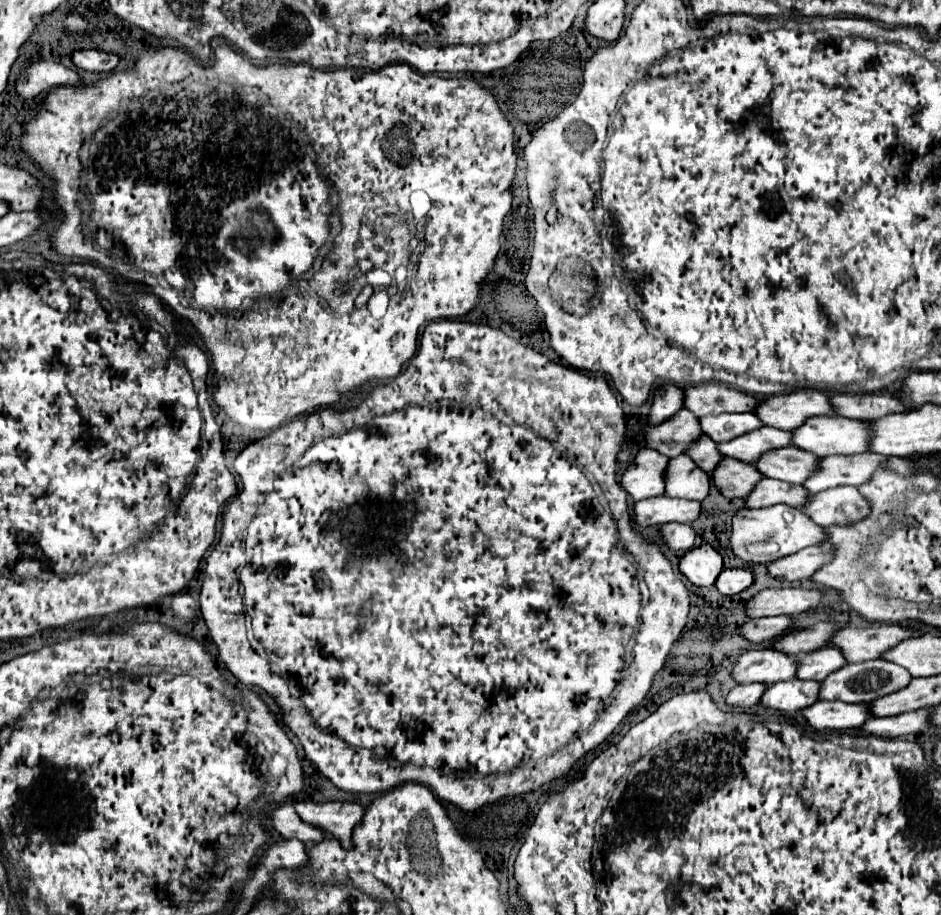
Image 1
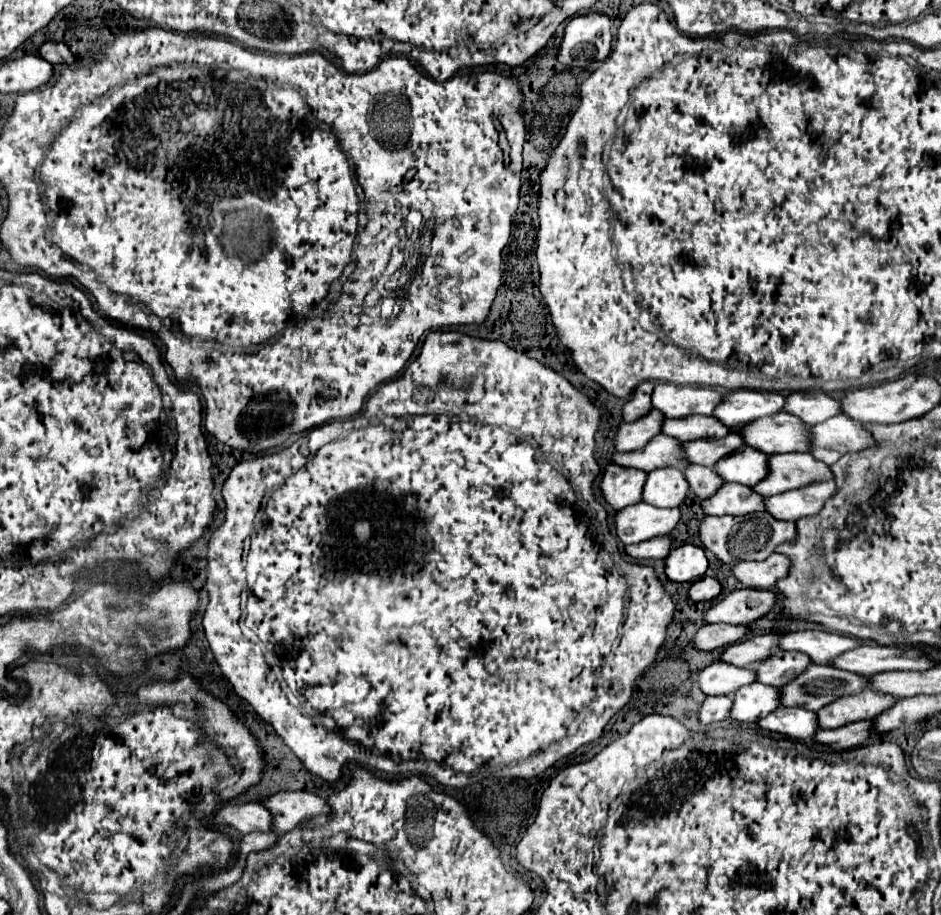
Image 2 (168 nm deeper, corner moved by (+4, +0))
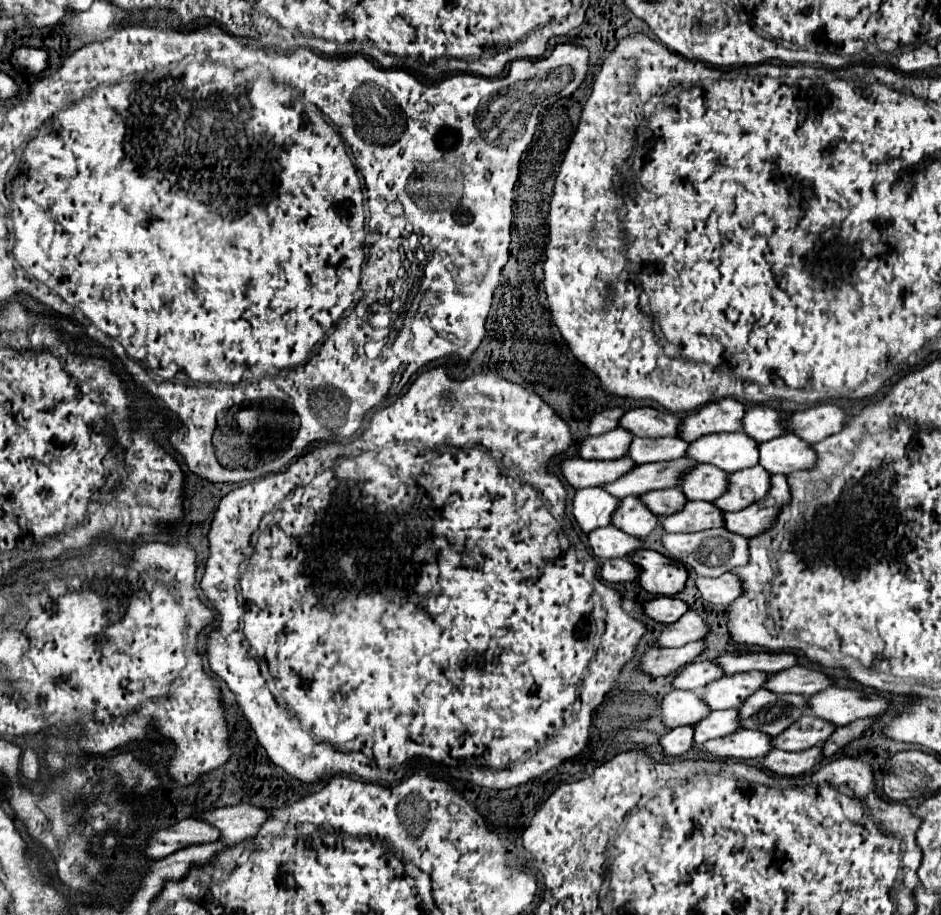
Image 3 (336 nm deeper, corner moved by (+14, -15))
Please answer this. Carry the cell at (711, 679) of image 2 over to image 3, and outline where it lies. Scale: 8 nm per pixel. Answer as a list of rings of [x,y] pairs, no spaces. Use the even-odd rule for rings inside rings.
[[[672,690],[662,698],[662,720],[666,726],[686,726],[696,724],[702,720],[702,716],[708,716],[710,708],[706,708],[706,702],[702,700],[702,694],[698,692],[686,692],[686,690]]]

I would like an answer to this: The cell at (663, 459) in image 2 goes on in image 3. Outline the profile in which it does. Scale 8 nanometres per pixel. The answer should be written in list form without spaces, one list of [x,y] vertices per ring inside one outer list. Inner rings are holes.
[[[572,458],[562,462],[562,474],[574,488],[588,488],[588,486],[602,486],[612,484],[618,476],[624,476],[634,468],[632,460],[618,458],[618,460],[584,460]]]

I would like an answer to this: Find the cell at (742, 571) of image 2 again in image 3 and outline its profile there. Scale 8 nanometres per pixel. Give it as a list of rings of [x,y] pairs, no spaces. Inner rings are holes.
[[[726,572],[718,578],[696,578],[696,586],[704,600],[724,606],[730,606],[730,602],[734,602],[744,592],[742,580],[732,572]]]

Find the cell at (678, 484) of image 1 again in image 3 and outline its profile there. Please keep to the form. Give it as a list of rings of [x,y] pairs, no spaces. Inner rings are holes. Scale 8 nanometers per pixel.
[[[628,496],[612,514],[612,526],[636,538],[646,538],[658,526],[658,516],[650,514],[650,508],[642,504],[640,496]]]

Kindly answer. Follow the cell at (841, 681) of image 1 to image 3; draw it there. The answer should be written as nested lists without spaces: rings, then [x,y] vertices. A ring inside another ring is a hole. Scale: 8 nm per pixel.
[[[762,688],[742,704],[740,726],[778,736],[778,732],[784,732],[798,716],[810,712],[806,700],[808,696],[766,692],[766,688]]]

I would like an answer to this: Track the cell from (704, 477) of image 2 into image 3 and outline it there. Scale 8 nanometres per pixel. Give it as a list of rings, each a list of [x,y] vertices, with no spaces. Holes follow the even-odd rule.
[[[666,488],[666,490],[646,492],[642,496],[642,500],[658,516],[670,516],[674,512],[680,512],[688,502],[686,496],[682,496],[680,488]]]

